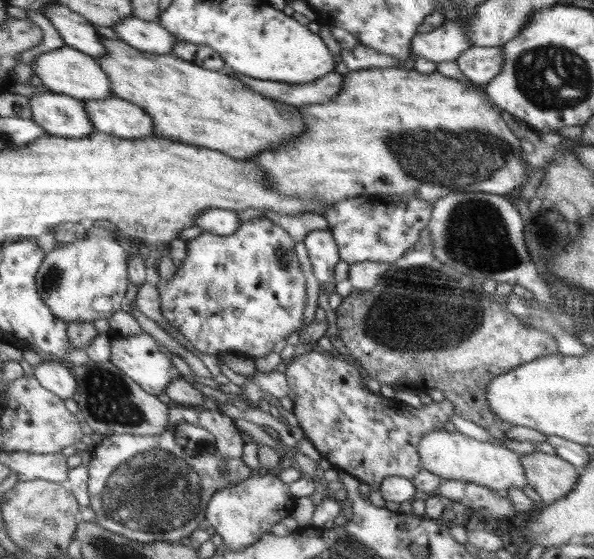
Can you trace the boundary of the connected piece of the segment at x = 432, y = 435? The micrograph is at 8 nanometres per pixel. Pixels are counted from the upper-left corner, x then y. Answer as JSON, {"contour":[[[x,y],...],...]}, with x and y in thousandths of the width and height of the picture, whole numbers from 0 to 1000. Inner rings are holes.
{"contour":[[[746,767],[715,776],[707,785],[702,809],[712,837],[749,857],[778,857],[847,882],[859,871],[879,873],[887,866],[874,810],[850,798],[800,787],[771,769],[756,773]]]}

